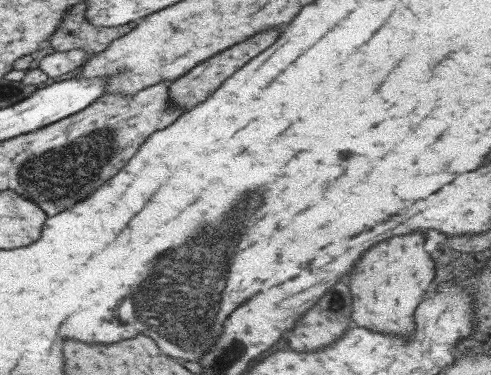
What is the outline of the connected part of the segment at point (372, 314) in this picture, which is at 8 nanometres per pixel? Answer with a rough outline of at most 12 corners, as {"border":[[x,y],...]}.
{"border":[[421,234],[371,246],[349,276],[351,320],[413,336],[431,286]]}

